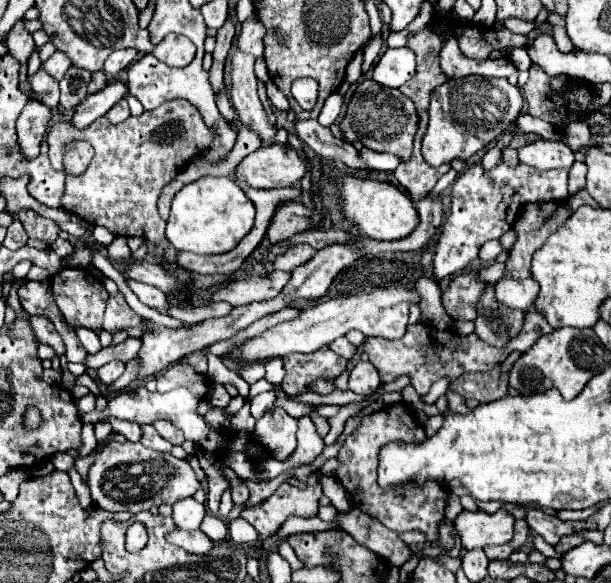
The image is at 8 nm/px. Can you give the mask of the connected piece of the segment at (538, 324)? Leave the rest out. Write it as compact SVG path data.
M532 309L532 311L526 311L522 333L516 335L516 339L512 339L506 347L500 347L500 349L490 347L476 333L462 337L462 335L456 335L452 331L438 331L438 329L432 329L428 325L416 323L416 325L408 325L406 335L398 341L388 341L388 339L380 339L380 337L366 339L364 341L364 353L368 355L368 359L378 369L382 383L390 383L400 375L410 375L412 387L416 389L418 395L424 397L430 391L430 385L434 381L438 381L440 377L450 377L454 381L462 373L490 371L494 365L500 365L512 351L524 353L524 351L528 351L528 347L534 345L534 341L538 337L548 335L548 333L552 333L552 327L544 319L544 313Z

